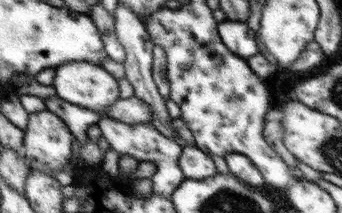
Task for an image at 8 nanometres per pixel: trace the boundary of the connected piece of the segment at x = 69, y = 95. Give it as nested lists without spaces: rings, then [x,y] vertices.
[[[69,61],[56,67],[55,72],[52,86],[60,98],[72,103],[72,105],[104,114],[105,109],[109,105],[114,105],[120,98],[118,80],[100,65],[94,65],[87,61]]]

